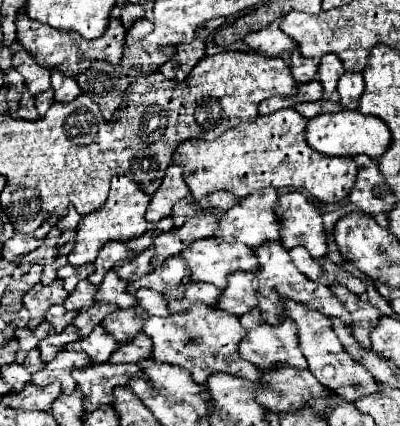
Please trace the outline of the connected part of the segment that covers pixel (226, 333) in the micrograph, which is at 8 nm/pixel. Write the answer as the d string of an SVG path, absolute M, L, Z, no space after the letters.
M193 305L189 313L169 317L149 317L145 321L145 335L153 341L153 359L191 371L199 385L207 385L209 375L229 373L253 383L261 381L261 369L239 357L239 343L245 339L245 329L239 319L223 309L207 305Z

